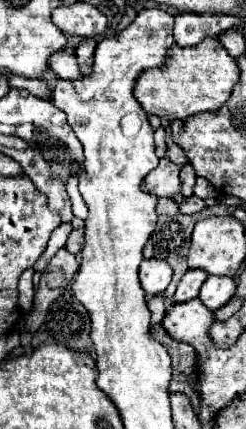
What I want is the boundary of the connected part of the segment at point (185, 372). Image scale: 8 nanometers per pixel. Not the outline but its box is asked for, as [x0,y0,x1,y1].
[152,325,198,413]

